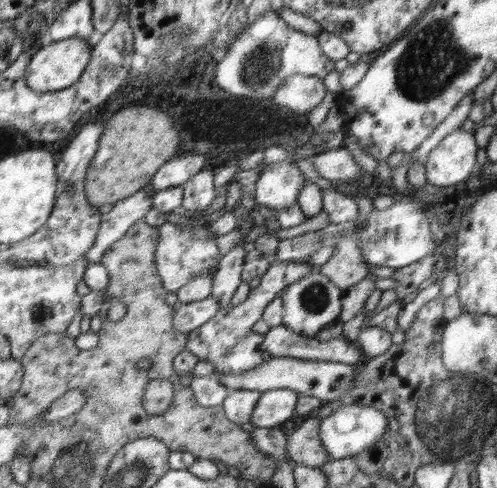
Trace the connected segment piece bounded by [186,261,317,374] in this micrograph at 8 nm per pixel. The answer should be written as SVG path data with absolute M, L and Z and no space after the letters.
M271 262L268 270L261 276L260 284L256 288L250 289L242 304L232 307L232 304L228 303L208 322L186 334L186 350L195 354L200 361L211 362L211 365L214 365L215 374L246 372L270 360L273 355L263 348L264 335L253 333L251 328L262 318L266 307L272 303L274 298L291 284L308 276L316 268L308 262Z

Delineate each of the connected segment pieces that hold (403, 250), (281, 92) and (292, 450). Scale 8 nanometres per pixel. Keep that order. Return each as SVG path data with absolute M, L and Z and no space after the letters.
M395 199L395 203L386 210L372 209L364 223L359 241L359 248L365 262L399 269L418 262L433 251L441 251L435 245L432 231L430 231L432 217L423 213L422 207L424 208L424 205L418 201L415 203Z
M292 75L278 87L273 100L278 106L296 114L309 114L324 100L327 90L322 79Z
M310 416L292 433L287 435L287 454L294 463L320 467L332 458L325 451L319 437L321 419Z

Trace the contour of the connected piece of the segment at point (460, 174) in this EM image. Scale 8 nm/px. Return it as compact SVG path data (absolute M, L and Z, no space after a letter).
M460 128L451 132L428 154L424 165L427 182L454 187L467 180L474 173L478 150L475 134Z

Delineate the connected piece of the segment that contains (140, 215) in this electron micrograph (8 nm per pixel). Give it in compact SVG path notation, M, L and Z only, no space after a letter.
M140 189L127 199L114 203L105 213L97 242L85 254L85 259L90 263L100 263L104 252L120 240L131 226L148 216L152 206L151 196L145 189Z

